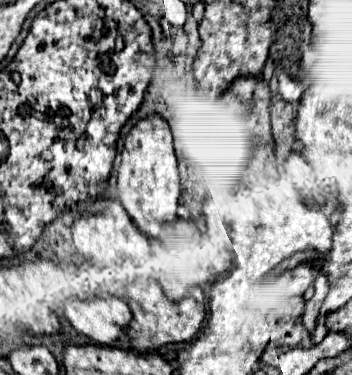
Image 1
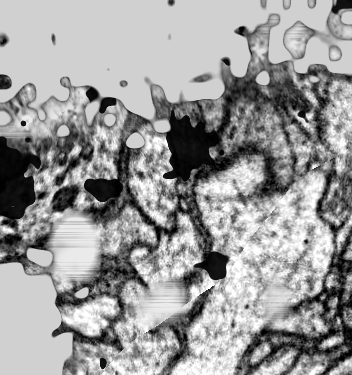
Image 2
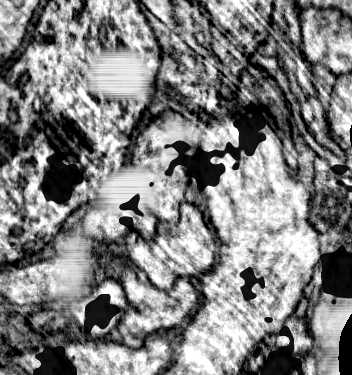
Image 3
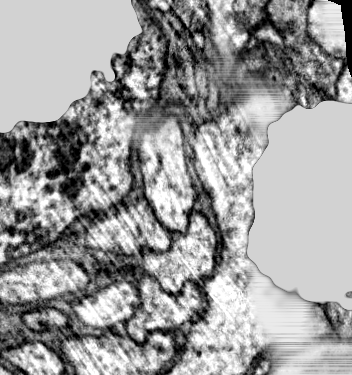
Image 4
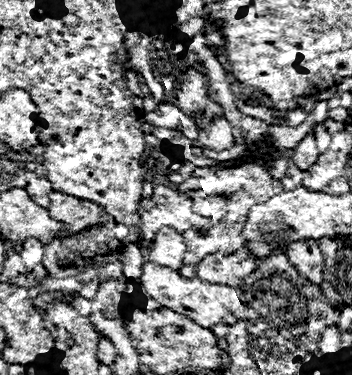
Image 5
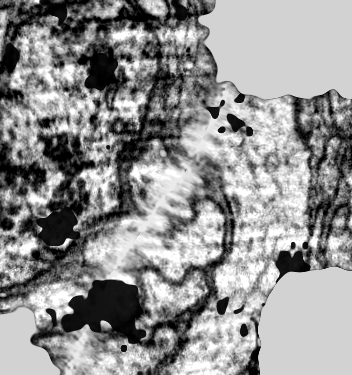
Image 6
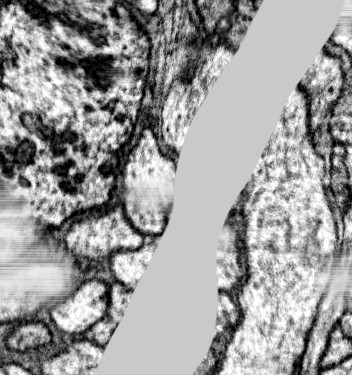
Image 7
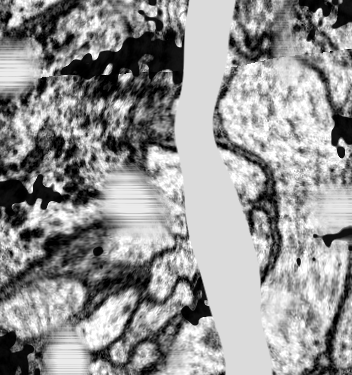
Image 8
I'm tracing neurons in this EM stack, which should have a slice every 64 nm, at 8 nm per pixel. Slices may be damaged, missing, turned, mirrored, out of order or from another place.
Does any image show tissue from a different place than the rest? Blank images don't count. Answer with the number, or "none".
5

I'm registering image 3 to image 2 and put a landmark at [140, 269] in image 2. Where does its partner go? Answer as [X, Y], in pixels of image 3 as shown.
[135, 248]

